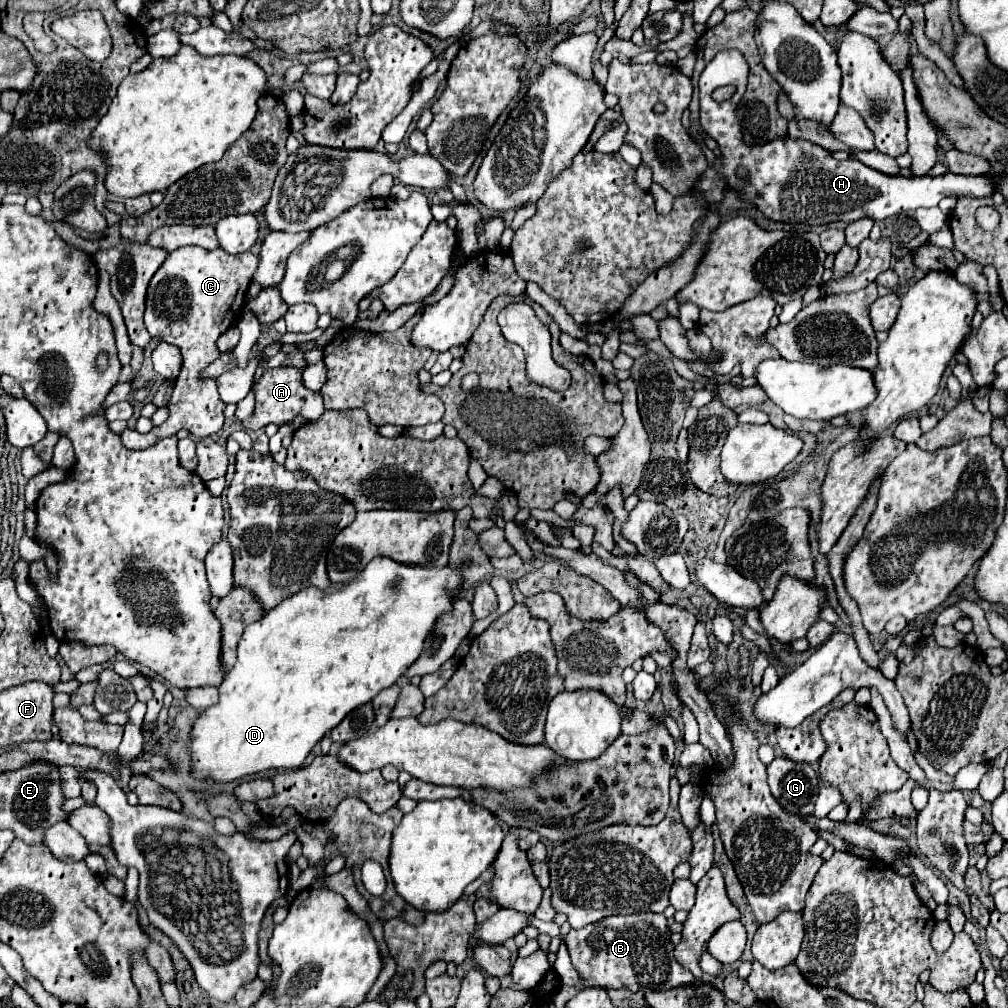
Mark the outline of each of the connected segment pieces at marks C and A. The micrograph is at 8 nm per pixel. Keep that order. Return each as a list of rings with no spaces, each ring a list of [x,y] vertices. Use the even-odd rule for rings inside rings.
[[[184,246],[170,252],[162,268],[158,268],[154,280],[150,280],[150,290],[146,294],[144,324],[152,338],[156,336],[158,340],[166,340],[180,348],[182,370],[176,378],[174,392],[168,402],[168,420],[160,426],[154,426],[148,434],[126,428],[120,434],[126,448],[144,450],[182,428],[190,430],[198,438],[206,438],[222,430],[226,404],[220,400],[216,382],[200,380],[198,376],[208,362],[214,362],[220,356],[216,340],[232,326],[234,304],[236,318],[242,314],[242,302],[248,292],[248,284],[252,282],[254,268],[258,268],[258,256],[252,252],[228,254],[222,252],[222,248],[208,252],[198,246]]]
[[[286,366],[286,368],[272,368],[266,370],[262,374],[262,378],[258,380],[258,384],[254,386],[254,394],[256,394],[256,410],[254,416],[244,420],[242,424],[248,430],[258,430],[264,428],[266,424],[284,424],[288,420],[292,420],[294,416],[304,416],[308,422],[320,418],[324,414],[324,404],[322,404],[322,396],[320,392],[312,392],[304,386],[302,382],[302,374],[306,368],[294,368],[294,366]]]

